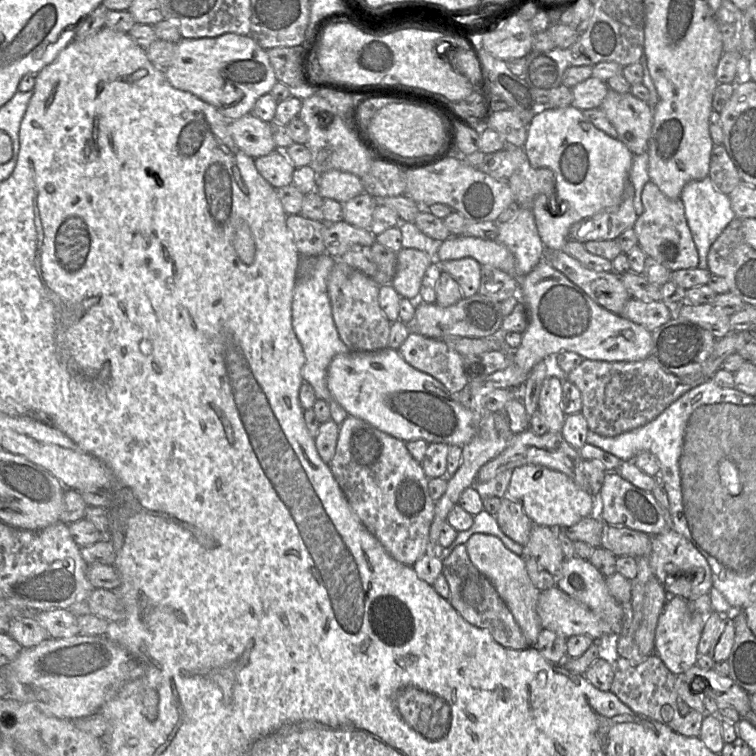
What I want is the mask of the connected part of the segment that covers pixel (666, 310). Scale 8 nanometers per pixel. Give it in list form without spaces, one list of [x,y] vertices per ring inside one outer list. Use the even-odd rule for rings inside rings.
[[[630,298],[620,316],[644,326],[650,332],[674,317],[675,308],[663,301],[644,302]]]

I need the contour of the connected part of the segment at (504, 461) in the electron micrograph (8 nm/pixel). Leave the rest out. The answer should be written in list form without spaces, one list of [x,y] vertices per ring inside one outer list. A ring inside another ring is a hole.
[[[530,428],[514,434],[512,440],[497,457],[484,464],[477,475],[476,482],[486,482],[498,474],[526,464],[540,465],[566,474],[579,488],[590,493],[590,486],[582,470],[582,458],[578,450],[573,448],[560,432],[546,432],[537,435]]]

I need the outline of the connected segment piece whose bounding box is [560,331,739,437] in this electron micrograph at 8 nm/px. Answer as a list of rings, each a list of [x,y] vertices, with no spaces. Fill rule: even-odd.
[[[731,331],[716,341],[713,352],[703,363],[699,374],[678,377],[665,371],[649,356],[635,362],[584,359],[575,369],[560,377],[574,383],[580,390],[581,413],[587,420],[589,430],[601,436],[613,437],[646,425],[687,391],[711,379],[724,360],[737,353],[738,333]]]

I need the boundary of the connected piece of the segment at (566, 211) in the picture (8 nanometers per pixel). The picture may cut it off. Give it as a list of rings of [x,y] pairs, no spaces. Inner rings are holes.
[[[573,105],[540,107],[528,125],[523,148],[532,167],[549,168],[555,174],[554,188],[538,194],[532,205],[538,233],[546,250],[563,250],[574,223],[615,208],[630,181],[634,154],[619,139],[595,127],[582,110]]]

